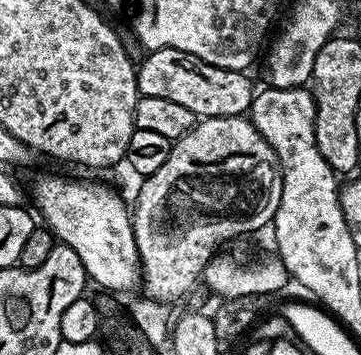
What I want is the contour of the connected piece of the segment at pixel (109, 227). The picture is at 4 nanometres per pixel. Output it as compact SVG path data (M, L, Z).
M43 173L32 185L29 193L33 205L39 208L38 216L44 217L46 228L62 244L73 247L85 267L88 278L99 284L103 291L124 295L141 281L139 252L133 239L129 205L122 201L107 185L94 185L91 181L74 181L71 177L58 177Z

